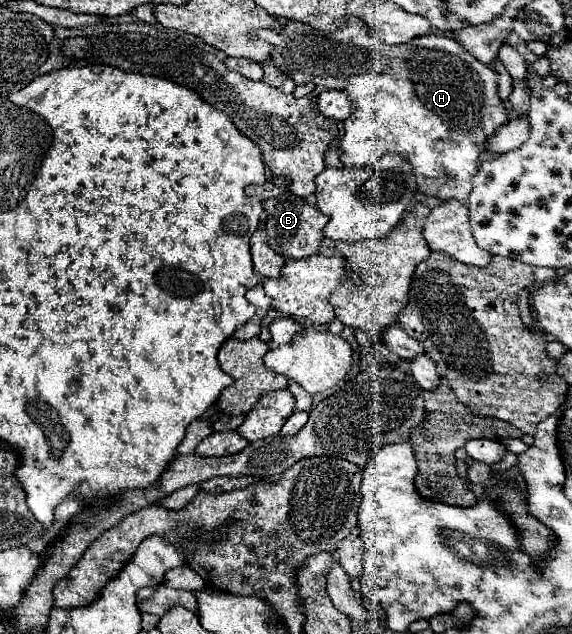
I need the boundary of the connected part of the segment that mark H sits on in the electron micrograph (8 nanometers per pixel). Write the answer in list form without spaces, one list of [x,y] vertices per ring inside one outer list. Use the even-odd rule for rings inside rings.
[[[349,18],[347,20],[347,26],[337,30],[337,32],[331,32],[331,34],[325,34],[321,30],[315,30],[303,22],[283,22],[283,30],[281,32],[275,32],[275,30],[255,30],[255,36],[267,40],[275,50],[273,50],[273,56],[275,60],[271,60],[273,66],[277,66],[283,74],[287,74],[289,78],[293,78],[295,84],[305,84],[305,82],[313,82],[315,86],[319,88],[327,88],[327,90],[343,90],[347,94],[351,94],[351,98],[355,100],[357,108],[355,112],[351,114],[351,118],[345,120],[345,136],[341,140],[341,164],[343,166],[361,166],[361,164],[375,164],[385,152],[391,152],[391,154],[401,154],[409,166],[411,166],[411,172],[415,174],[415,184],[417,184],[417,192],[425,194],[425,196],[435,196],[439,198],[441,202],[445,200],[459,200],[461,204],[467,206],[467,198],[469,198],[469,192],[471,192],[471,178],[475,176],[477,168],[479,168],[479,156],[485,152],[483,146],[487,146],[487,138],[491,138],[491,134],[495,134],[495,130],[499,130],[499,126],[503,126],[503,122],[509,120],[509,114],[507,114],[507,108],[505,104],[501,102],[499,98],[499,90],[497,90],[497,74],[495,70],[491,70],[489,66],[477,62],[469,52],[465,52],[453,38],[447,38],[447,36],[437,36],[437,34],[425,34],[425,36],[419,36],[419,38],[413,38],[411,42],[407,44],[401,44],[401,46],[389,46],[385,44],[377,34],[369,34],[367,32],[367,26],[359,20],[359,18]]]

